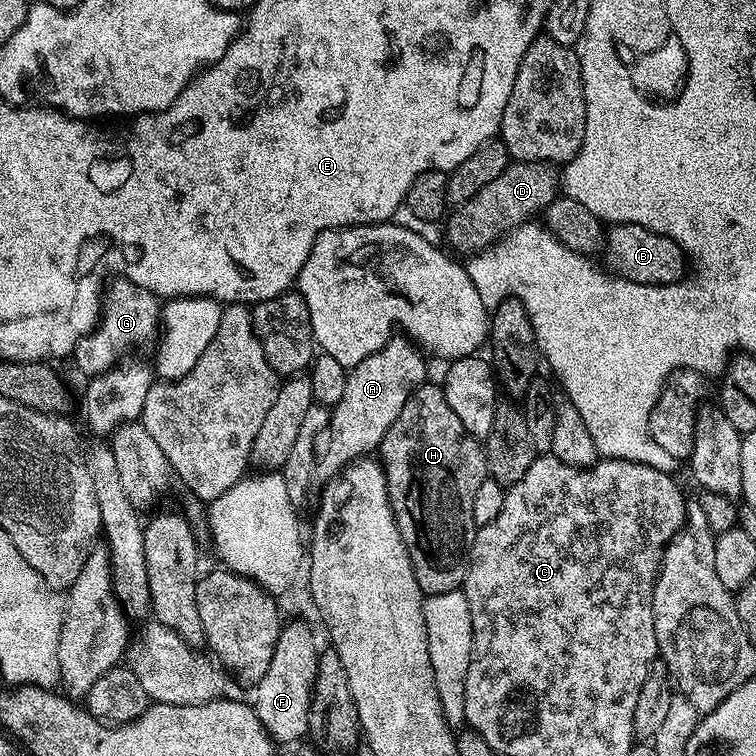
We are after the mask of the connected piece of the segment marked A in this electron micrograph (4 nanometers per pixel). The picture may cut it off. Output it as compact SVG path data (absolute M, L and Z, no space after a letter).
M396 334L377 352L353 366L346 378L342 402L338 402L330 412L332 441L319 457L319 475L331 478L345 464L367 457L379 449L386 430L390 430L394 418L402 414L406 398L410 398L412 391L429 379L427 362L425 353L407 335Z

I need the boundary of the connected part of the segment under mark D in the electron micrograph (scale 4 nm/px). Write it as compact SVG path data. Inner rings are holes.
M525 160L509 163L508 168L502 170L502 174L498 174L498 178L494 178L494 182L489 182L487 186L482 186L482 190L478 190L478 194L474 194L474 198L470 198L465 204L459 205L447 217L446 244L447 240L449 244L447 244L447 247L453 253L475 254L483 252L484 249L491 248L503 236L514 231L519 224L527 224L533 218L539 217L544 209L550 207L558 199L561 192L562 176L553 165L546 162L526 162Z

